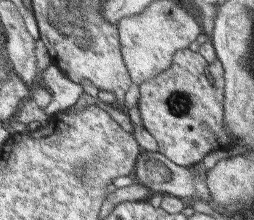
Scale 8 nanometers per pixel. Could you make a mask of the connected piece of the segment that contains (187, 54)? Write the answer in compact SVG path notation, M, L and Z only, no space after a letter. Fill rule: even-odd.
M182 50L176 54L174 63L168 71L154 78L152 81L144 83L141 87L141 99L139 108L145 128L158 140L159 151L169 156L176 164L180 166L197 166L203 160L206 160L214 152L224 153L224 151L233 146L235 135L228 131L228 122L226 122L226 78L225 66L218 59L208 62L200 52L194 50ZM216 66L216 78L218 86L208 76L208 68Z

